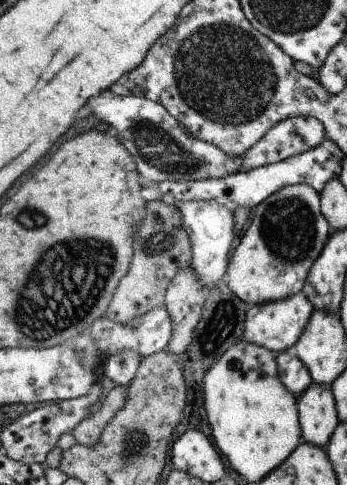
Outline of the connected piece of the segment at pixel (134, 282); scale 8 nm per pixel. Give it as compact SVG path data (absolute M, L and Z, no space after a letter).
M149 201L147 215L140 225L139 237L135 241L135 261L118 284L114 298L106 310L105 318L111 322L127 324L133 317L151 312L165 305L165 296L178 271L190 265L193 247L189 235L182 225L181 214L169 202Z

